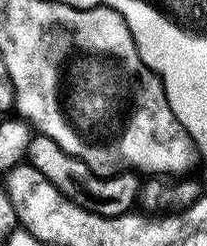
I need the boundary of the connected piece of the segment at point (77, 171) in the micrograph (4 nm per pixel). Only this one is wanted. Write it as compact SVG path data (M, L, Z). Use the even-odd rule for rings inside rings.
M39 133L33 134L26 159L34 169L38 169L38 173L42 173L42 177L46 177L46 181L50 181L50 185L88 211L99 215L126 215L137 206L142 179L131 169L117 170L115 175L98 175L81 159L66 153L58 141L50 141L50 137Z

